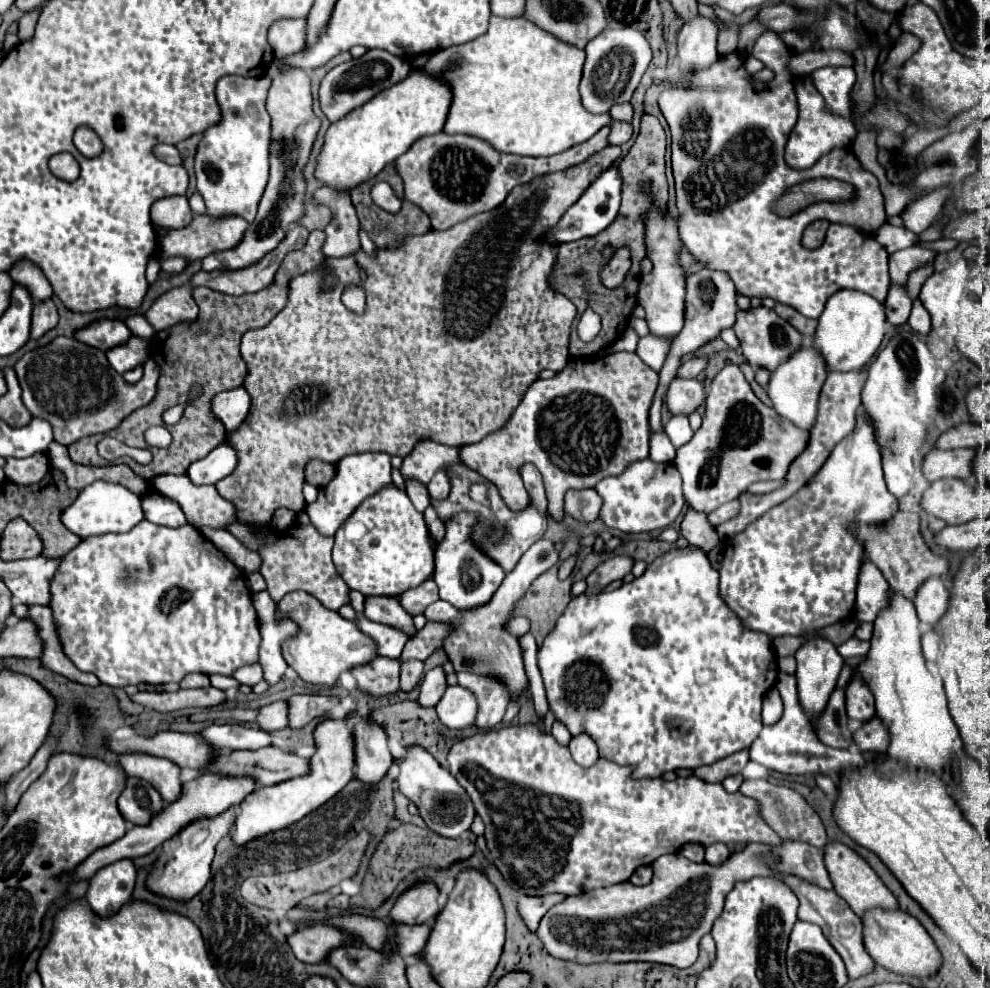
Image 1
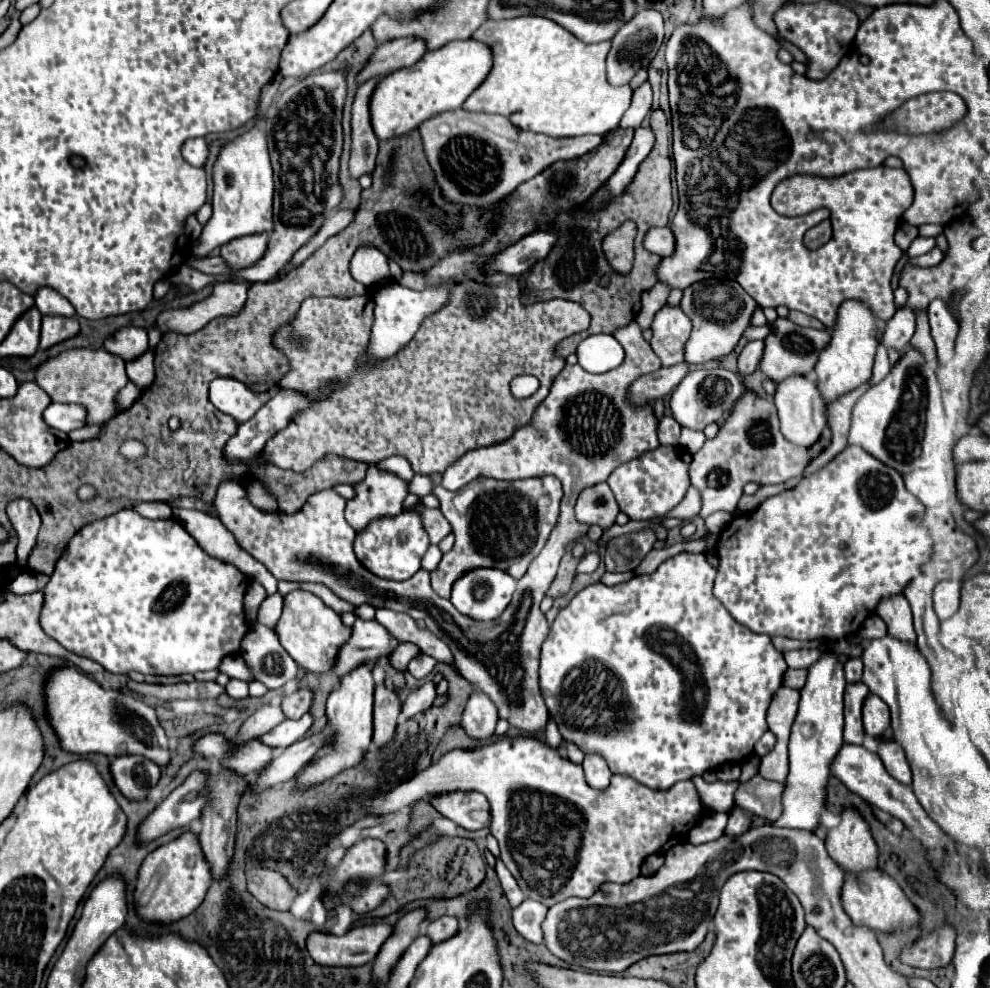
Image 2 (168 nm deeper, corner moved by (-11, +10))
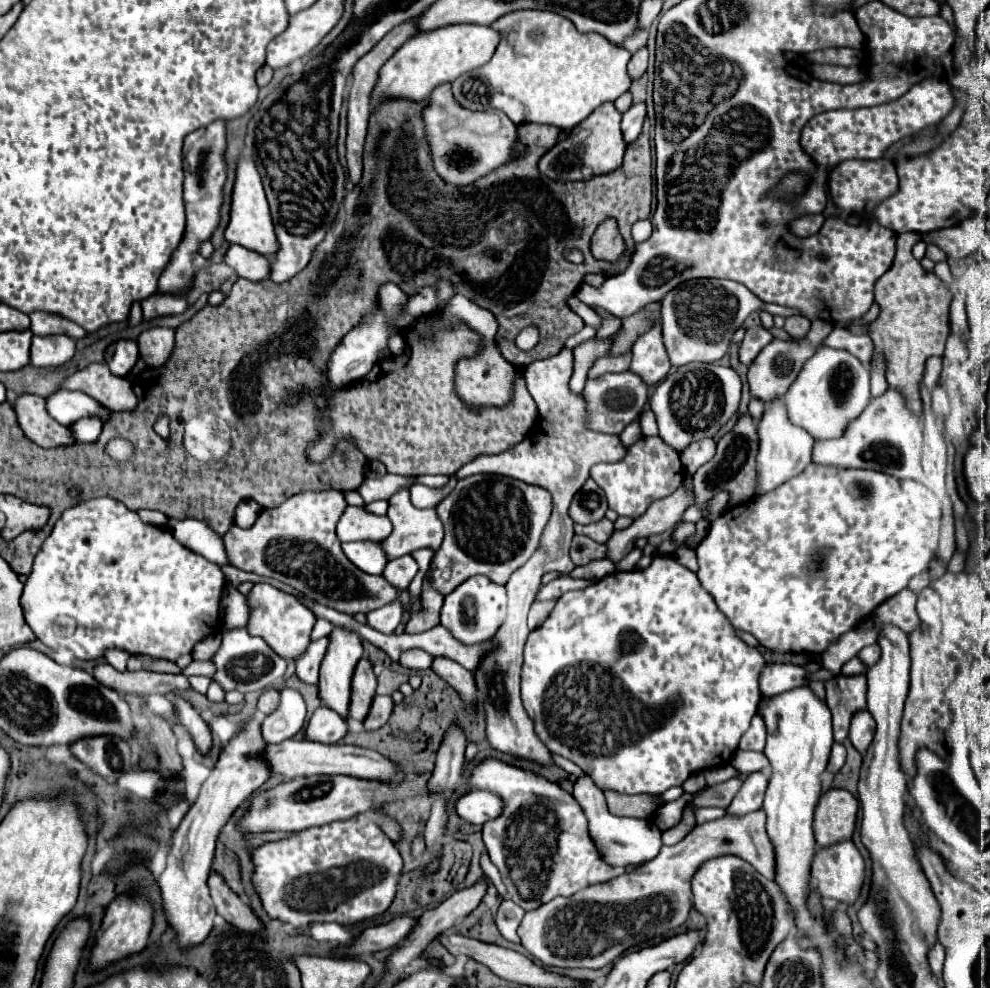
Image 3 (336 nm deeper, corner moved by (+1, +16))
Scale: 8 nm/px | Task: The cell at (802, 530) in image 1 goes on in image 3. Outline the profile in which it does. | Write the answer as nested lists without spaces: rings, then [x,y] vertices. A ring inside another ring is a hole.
[[[809,464],[799,476],[787,480],[773,492],[767,492],[761,498],[755,496],[755,498],[747,500],[745,504],[725,510],[711,524],[707,536],[703,538],[703,542],[697,548],[697,560],[699,560],[697,578],[701,580],[701,586],[715,598],[719,610],[727,616],[731,626],[735,630],[745,630],[745,632],[753,634],[757,638],[759,646],[773,650],[773,652],[821,654],[833,642],[837,642],[841,634],[859,626],[865,618],[871,616],[871,612],[879,604],[883,604],[883,600],[901,592],[913,576],[921,574],[927,568],[927,564],[931,562],[931,558],[937,550],[937,544],[915,544],[915,542],[927,542],[927,540],[915,540],[915,532],[911,528],[913,524],[915,524],[915,514],[913,514],[909,498],[901,490],[899,480],[895,480],[883,472],[875,472],[875,470],[853,470],[853,468],[841,470],[841,468],[825,468],[819,464]]]

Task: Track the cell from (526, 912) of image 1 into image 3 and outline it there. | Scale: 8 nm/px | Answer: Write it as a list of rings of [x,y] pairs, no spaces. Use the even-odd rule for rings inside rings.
[[[503,900],[503,902],[501,902],[495,922],[497,922],[497,928],[499,928],[499,932],[503,934],[505,940],[515,942],[515,944],[519,942],[517,928],[519,928],[523,916],[525,916],[525,910],[519,908],[517,904],[513,904],[511,900]]]

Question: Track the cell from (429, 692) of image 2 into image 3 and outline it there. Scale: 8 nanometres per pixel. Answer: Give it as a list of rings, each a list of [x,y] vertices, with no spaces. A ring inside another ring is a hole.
[[[373,696],[371,708],[367,718],[363,720],[363,730],[377,730],[381,728],[393,712],[393,700],[389,696]]]

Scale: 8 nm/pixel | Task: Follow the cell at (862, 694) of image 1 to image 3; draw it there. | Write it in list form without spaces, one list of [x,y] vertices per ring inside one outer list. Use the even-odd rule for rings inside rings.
[[[865,710],[865,712],[857,712],[851,720],[851,730],[849,730],[849,740],[851,744],[861,752],[865,754],[871,740],[873,740],[873,734],[875,734],[875,720],[871,718],[871,714]]]

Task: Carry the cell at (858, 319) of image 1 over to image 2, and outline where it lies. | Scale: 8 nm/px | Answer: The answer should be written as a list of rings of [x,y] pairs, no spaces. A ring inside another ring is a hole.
[[[845,300],[839,310],[837,310],[837,320],[833,324],[831,340],[829,346],[825,346],[819,354],[819,362],[815,366],[817,374],[817,386],[825,398],[825,402],[833,402],[845,392],[851,392],[853,388],[861,386],[871,378],[871,368],[873,368],[873,358],[875,350],[881,344],[877,340],[877,328],[879,328],[879,318],[875,312],[859,300]]]

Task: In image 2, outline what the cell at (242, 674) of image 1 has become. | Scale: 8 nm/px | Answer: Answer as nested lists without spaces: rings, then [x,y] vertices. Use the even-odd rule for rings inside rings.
[[[239,654],[227,656],[227,658],[221,662],[219,672],[225,672],[225,674],[231,676],[231,678],[239,678],[239,680],[247,680],[247,682],[253,680],[249,666],[243,662],[243,658],[241,658]]]

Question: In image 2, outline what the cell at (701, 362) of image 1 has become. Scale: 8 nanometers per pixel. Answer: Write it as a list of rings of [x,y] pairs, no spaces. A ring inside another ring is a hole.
[[[681,362],[679,366],[661,368],[657,372],[641,376],[629,388],[631,402],[637,406],[643,406],[647,402],[655,402],[657,398],[665,398],[683,380],[683,376],[689,374],[689,370],[691,370],[691,364]]]

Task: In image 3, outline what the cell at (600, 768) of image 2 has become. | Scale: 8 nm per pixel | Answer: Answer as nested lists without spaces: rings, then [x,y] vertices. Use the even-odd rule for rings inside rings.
[[[587,774],[583,778],[577,778],[573,796],[587,816],[589,836],[595,842],[595,848],[601,854],[603,862],[607,862],[609,866],[615,866],[615,868],[627,868],[627,866],[645,864],[659,854],[659,850],[663,846],[661,844],[661,830],[651,820],[613,816],[607,808],[603,792],[595,786],[595,782]]]

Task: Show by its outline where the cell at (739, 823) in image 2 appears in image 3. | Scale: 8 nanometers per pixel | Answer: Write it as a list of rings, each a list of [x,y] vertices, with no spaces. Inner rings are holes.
[[[753,772],[743,780],[743,788],[737,792],[733,798],[731,806],[727,808],[727,814],[743,816],[747,812],[759,810],[763,804],[763,796],[767,790],[767,780],[769,776],[765,772]]]

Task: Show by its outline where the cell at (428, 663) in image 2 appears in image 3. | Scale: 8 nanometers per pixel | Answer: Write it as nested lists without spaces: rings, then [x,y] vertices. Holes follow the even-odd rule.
[[[413,648],[413,650],[407,650],[401,654],[399,664],[405,668],[411,668],[411,670],[427,670],[433,664],[433,656],[427,654],[425,650]]]

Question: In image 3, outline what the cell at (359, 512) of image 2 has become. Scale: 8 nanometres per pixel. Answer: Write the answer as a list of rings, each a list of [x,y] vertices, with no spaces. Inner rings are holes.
[[[347,506],[339,524],[337,536],[341,542],[357,542],[357,540],[375,540],[383,542],[391,534],[391,522],[387,516],[375,516],[365,512],[365,508]]]

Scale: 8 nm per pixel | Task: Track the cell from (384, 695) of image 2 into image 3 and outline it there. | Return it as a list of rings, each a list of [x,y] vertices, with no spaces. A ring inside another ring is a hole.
[[[361,658],[355,666],[355,676],[351,678],[351,704],[349,704],[349,716],[357,722],[365,720],[369,714],[371,698],[375,696],[377,678],[373,674],[371,662],[367,658]]]

